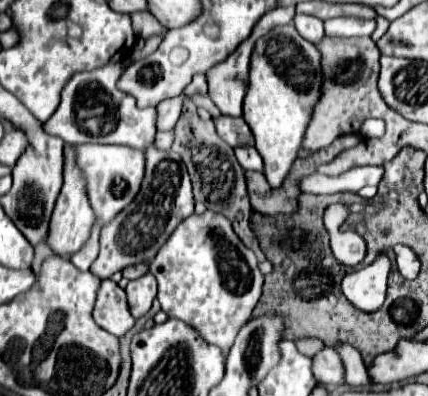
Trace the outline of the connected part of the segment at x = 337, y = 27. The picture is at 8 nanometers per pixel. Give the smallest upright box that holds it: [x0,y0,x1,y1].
[323,17,375,37]

